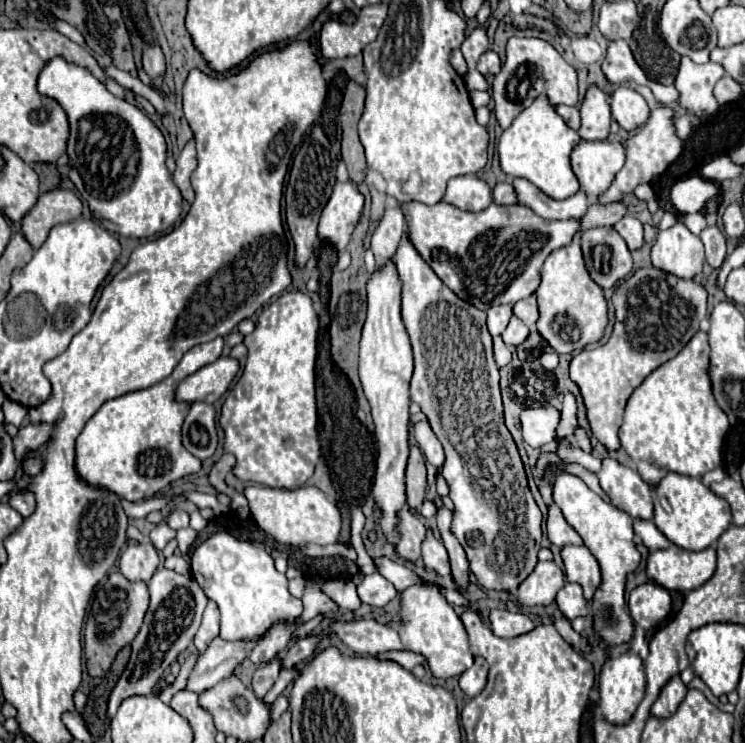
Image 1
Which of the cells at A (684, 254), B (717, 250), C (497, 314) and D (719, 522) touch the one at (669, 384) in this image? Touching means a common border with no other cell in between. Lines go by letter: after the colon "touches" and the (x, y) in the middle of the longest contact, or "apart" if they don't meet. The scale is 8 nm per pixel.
A: apart
B: apart
C: apart
D: touches (676, 472)

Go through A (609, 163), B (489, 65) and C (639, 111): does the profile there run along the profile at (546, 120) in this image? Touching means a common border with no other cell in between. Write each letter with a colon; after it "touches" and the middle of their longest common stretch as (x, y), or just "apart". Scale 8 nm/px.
A: touches (571, 166)
B: apart
C: apart

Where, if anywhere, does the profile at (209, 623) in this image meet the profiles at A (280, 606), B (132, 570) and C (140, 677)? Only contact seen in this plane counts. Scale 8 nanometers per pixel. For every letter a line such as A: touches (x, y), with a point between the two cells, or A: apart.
A: touches (219, 614)
B: apart
C: touches (200, 623)

